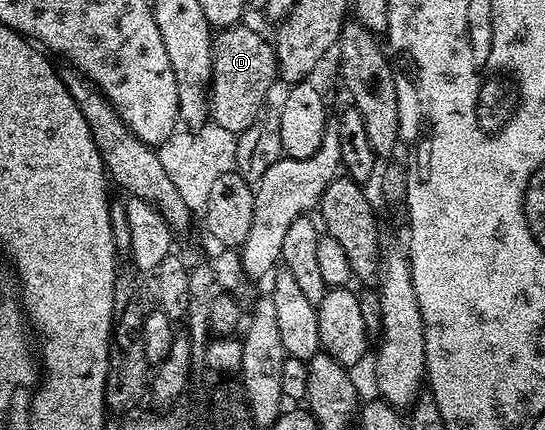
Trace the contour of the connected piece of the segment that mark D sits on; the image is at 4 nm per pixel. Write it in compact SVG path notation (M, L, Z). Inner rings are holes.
M237 26L235 28L221 28L215 33L212 41L212 87L210 89L210 99L208 101L208 110L210 113L211 123L222 126L222 130L230 130L237 134L244 132L253 122L261 116L265 111L266 105L264 105L264 99L268 96L268 91L272 88L272 83L277 83L278 80L278 69L276 67L276 49L273 41L268 40L264 36L259 36L252 28L244 28L245 26Z

